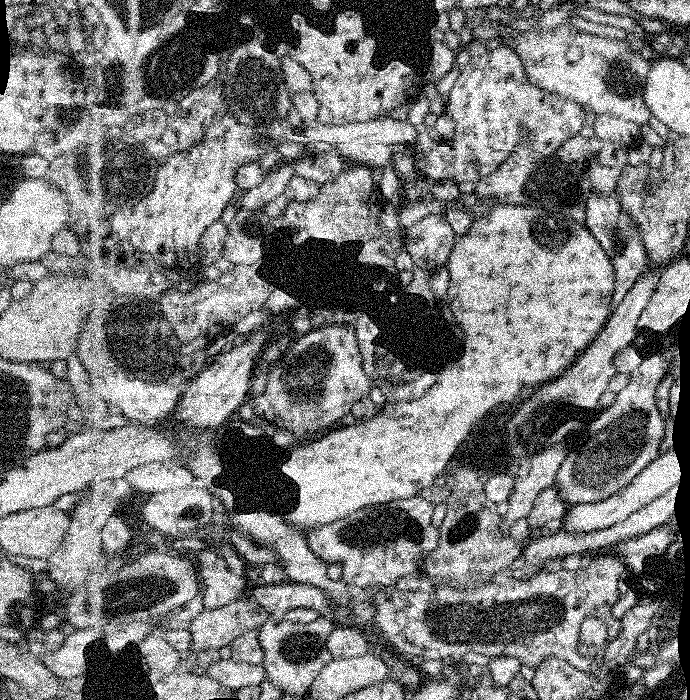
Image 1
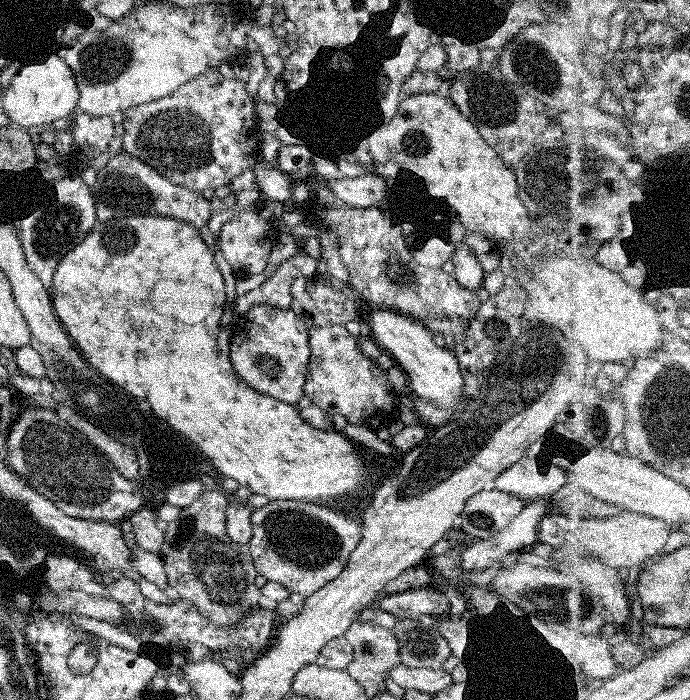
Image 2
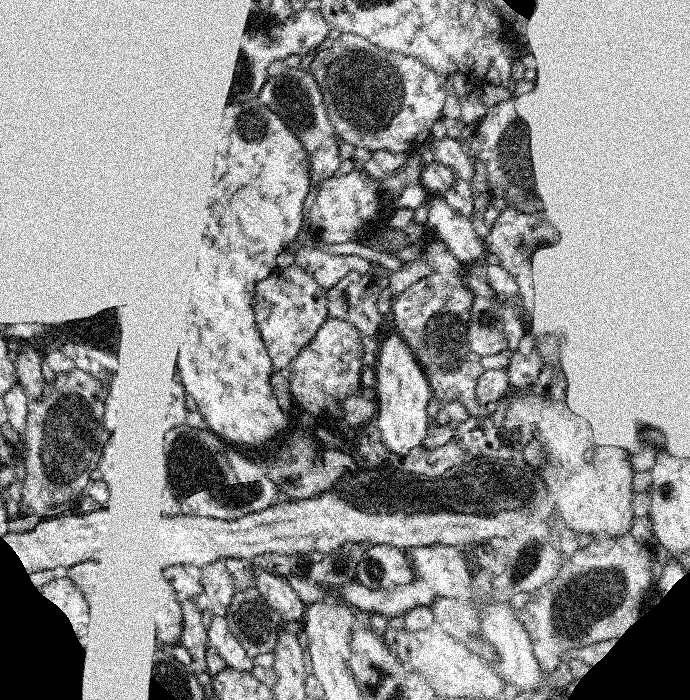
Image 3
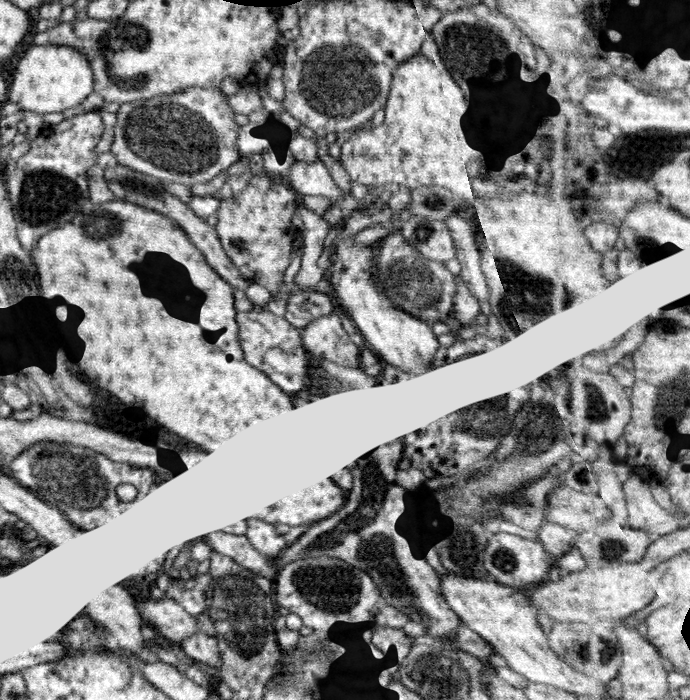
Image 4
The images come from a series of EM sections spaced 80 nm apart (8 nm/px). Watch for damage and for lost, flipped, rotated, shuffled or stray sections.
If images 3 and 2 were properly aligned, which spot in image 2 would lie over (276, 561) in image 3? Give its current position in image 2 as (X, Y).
(400, 582)

